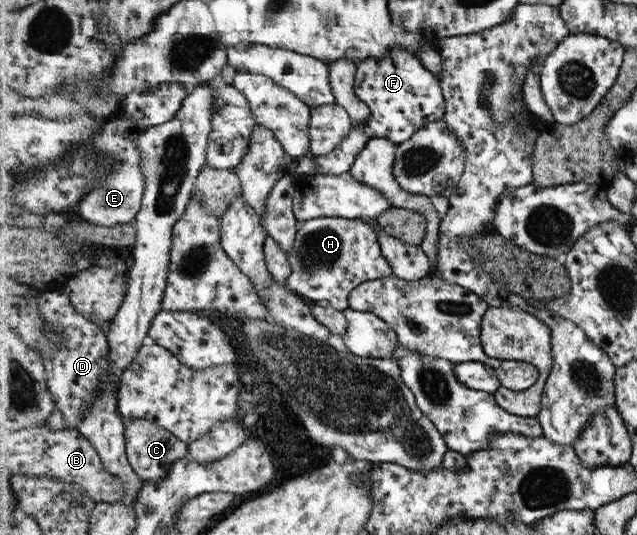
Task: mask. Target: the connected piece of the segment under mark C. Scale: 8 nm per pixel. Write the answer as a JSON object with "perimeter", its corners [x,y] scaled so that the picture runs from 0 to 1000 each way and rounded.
{"perimeter":[[[198,783],[198,793],[201,849],[212,880],[224,899],[259,893],[275,864],[298,854],[297,828],[281,821],[275,807],[261,800],[246,800],[240,787],[231,783]]]}

